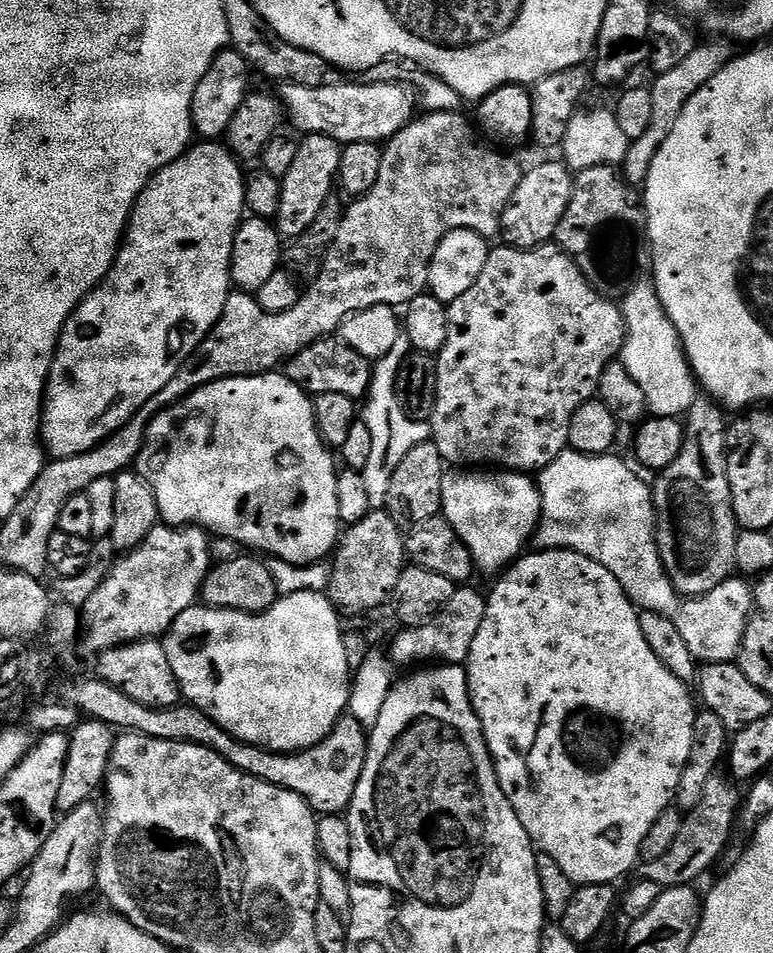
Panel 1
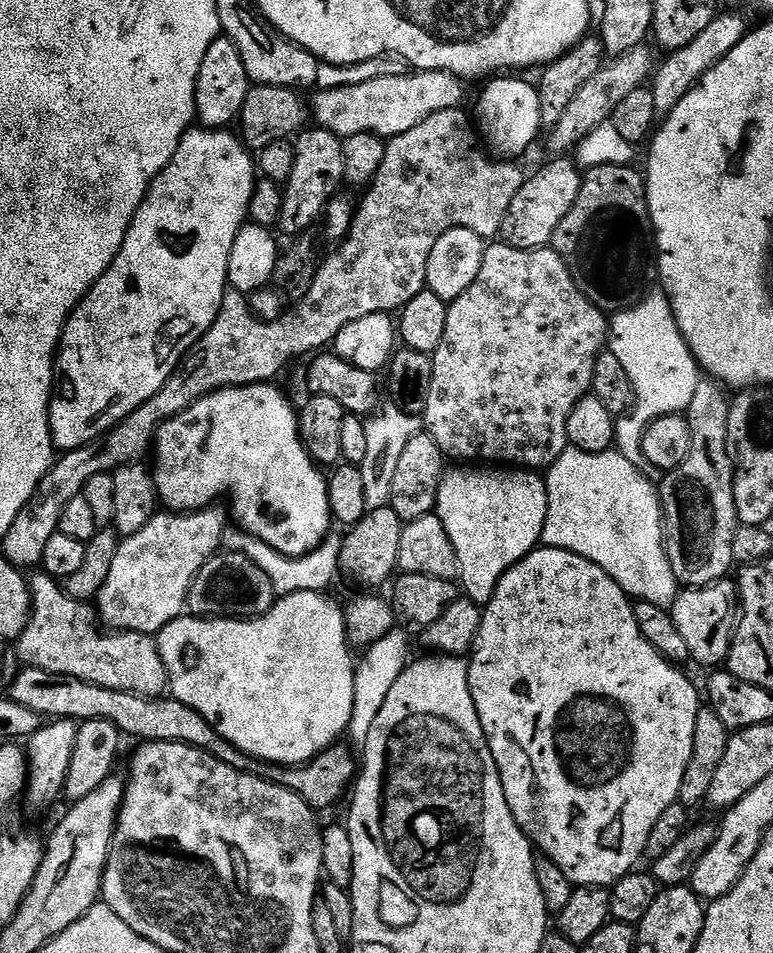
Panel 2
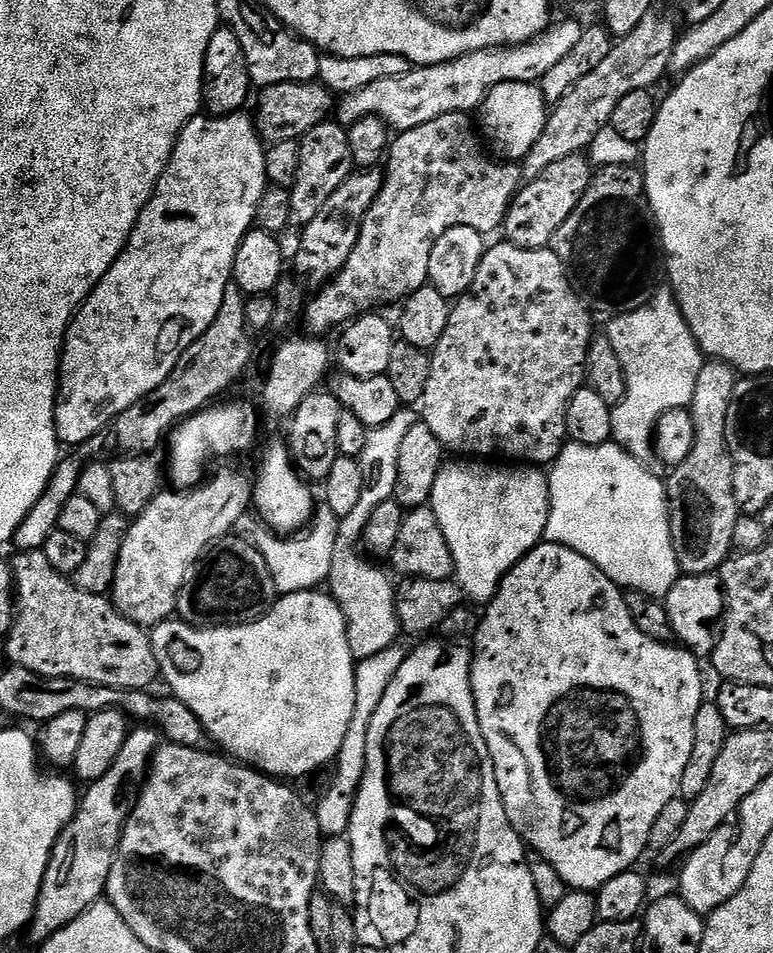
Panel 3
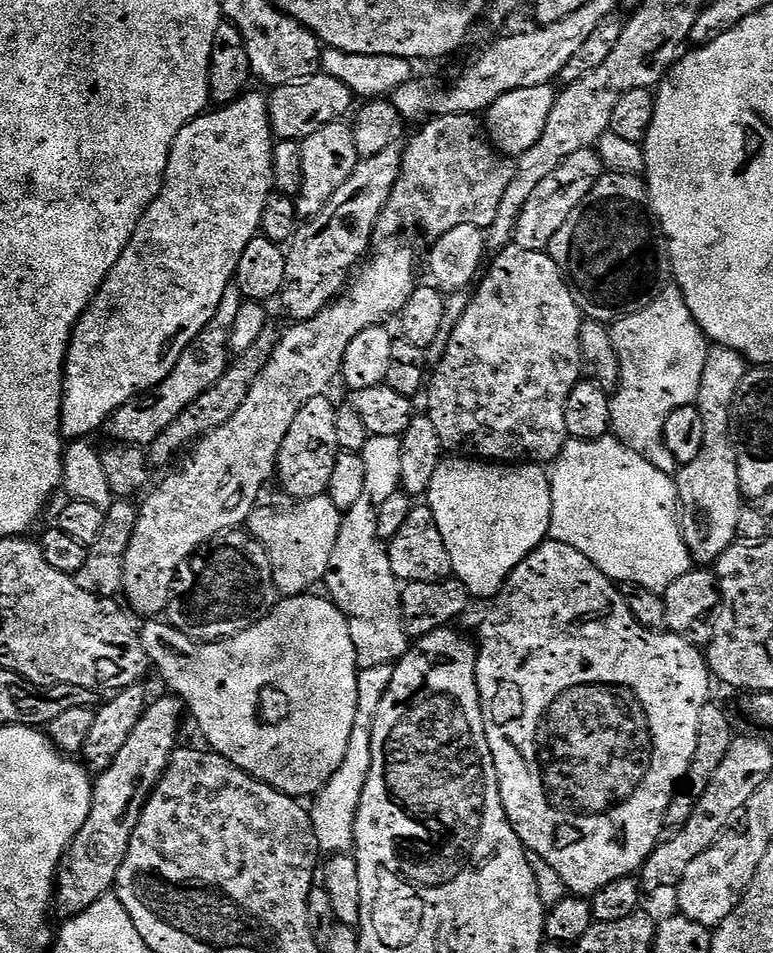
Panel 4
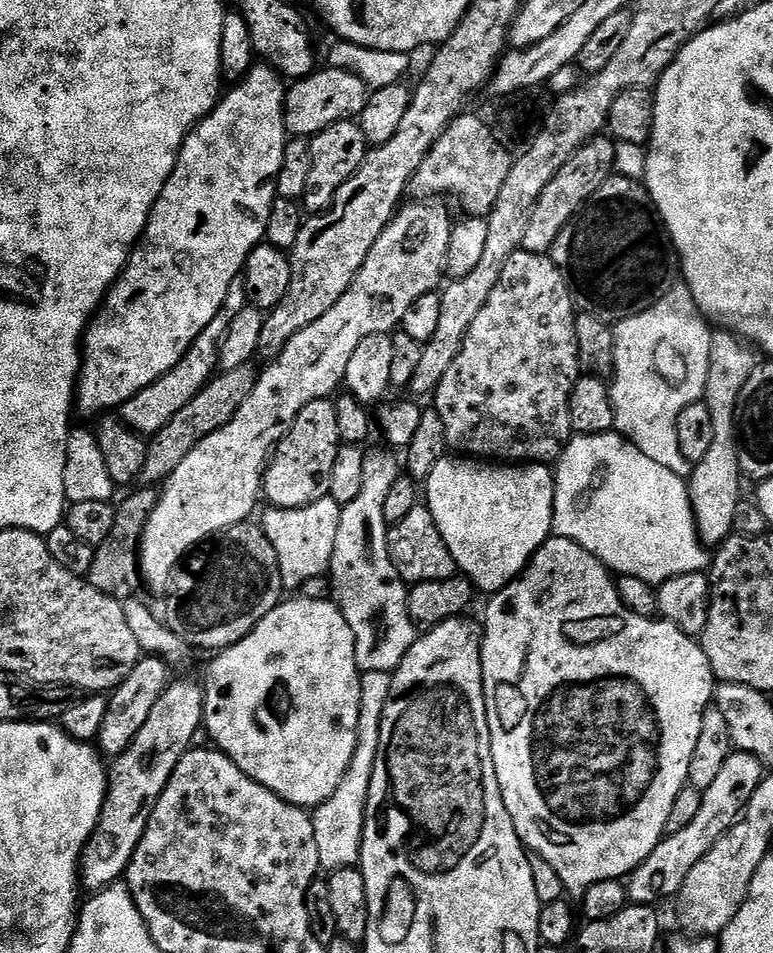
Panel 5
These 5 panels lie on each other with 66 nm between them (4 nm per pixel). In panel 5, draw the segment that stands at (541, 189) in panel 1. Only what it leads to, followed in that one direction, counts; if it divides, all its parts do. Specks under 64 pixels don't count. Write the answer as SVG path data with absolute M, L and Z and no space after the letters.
M598 135L589 144L577 150L570 162L566 162L566 166L558 170L550 186L542 190L538 202L532 207L532 217L524 228L523 251L551 253L562 230L571 225L573 216L580 211L581 206L608 181L609 176L613 175L615 166L616 144L607 135Z

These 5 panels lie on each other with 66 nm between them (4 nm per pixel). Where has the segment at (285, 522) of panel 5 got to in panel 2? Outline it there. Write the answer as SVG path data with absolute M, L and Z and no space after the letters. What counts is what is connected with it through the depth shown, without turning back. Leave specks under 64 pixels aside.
M226 526L222 532L220 548L223 552L245 553L255 565L261 566L262 570L266 571L276 594L281 597L289 596L290 593L325 591L324 588L331 584L335 576L338 576L342 540L343 537L340 534L330 532L316 550L304 556L289 557L282 555L281 552L274 550L273 547L238 526Z

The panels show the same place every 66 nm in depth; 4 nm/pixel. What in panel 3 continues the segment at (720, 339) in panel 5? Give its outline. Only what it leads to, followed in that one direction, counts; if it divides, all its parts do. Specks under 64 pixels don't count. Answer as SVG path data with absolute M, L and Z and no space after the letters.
M709 359L698 374L698 386L694 386L694 398L690 411L694 418L696 438L690 458L671 469L667 477L668 511L672 513L672 545L676 548L676 563L681 573L689 576L707 576L715 573L733 551L735 524L741 517L740 508L734 498L734 466L728 449L728 415L734 403L734 390L738 373L731 364Z

